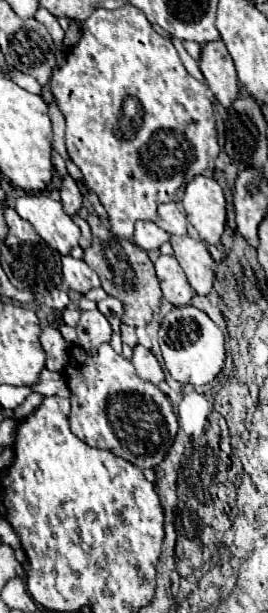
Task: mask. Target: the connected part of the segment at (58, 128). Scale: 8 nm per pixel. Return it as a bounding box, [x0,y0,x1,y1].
[49,103,67,159]

